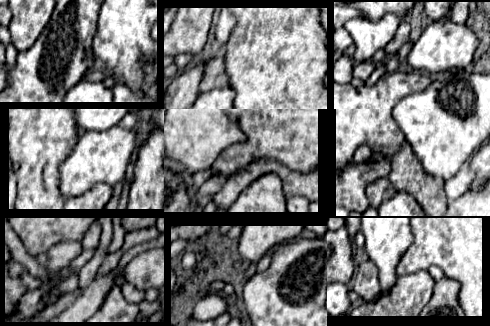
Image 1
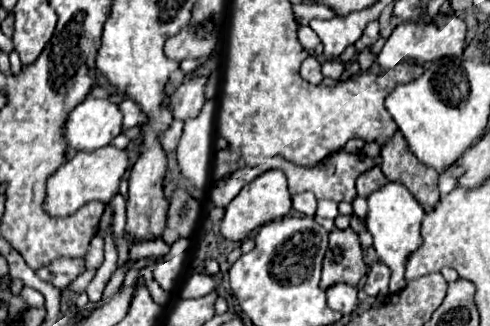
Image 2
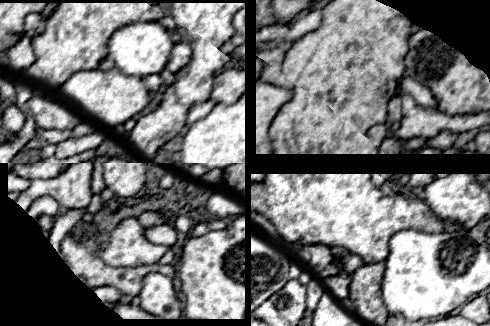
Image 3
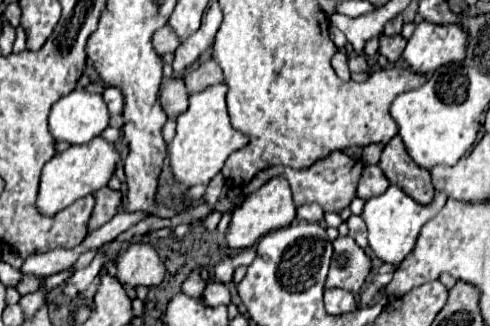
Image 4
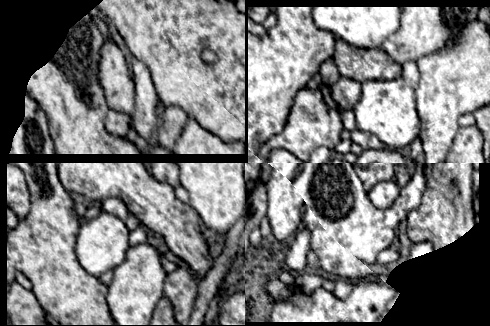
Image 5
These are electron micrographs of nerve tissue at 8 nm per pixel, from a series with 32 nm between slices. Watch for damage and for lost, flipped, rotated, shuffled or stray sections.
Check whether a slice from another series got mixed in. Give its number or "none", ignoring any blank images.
none

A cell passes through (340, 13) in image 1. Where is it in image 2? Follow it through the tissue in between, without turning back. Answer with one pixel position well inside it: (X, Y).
(303, 14)

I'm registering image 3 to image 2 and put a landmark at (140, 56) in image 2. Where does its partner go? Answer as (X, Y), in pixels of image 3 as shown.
(215, 8)

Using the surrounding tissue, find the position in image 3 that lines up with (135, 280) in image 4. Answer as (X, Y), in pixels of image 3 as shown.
(110, 175)

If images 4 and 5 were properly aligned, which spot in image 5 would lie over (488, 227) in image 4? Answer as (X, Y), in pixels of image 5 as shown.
(465, 54)

